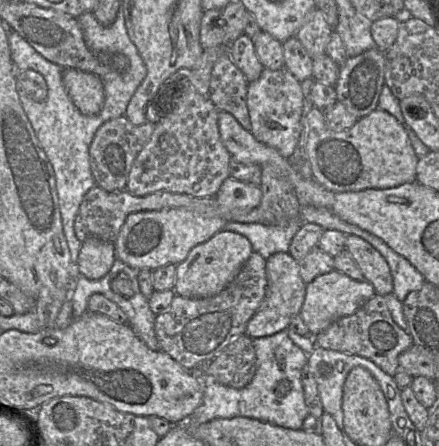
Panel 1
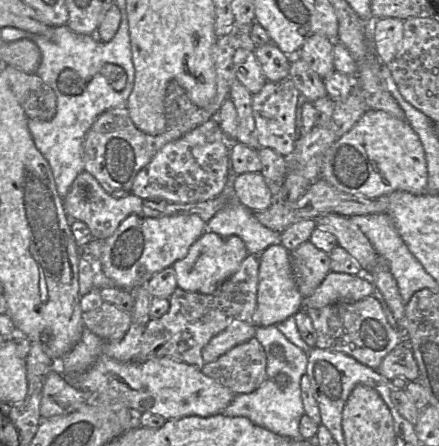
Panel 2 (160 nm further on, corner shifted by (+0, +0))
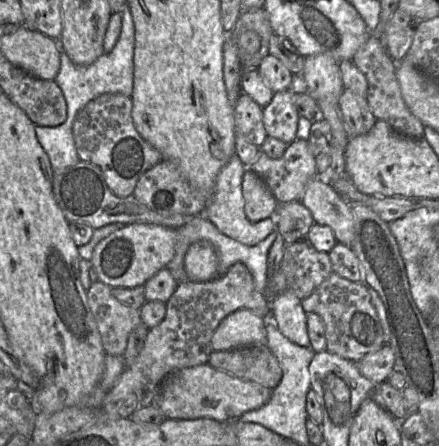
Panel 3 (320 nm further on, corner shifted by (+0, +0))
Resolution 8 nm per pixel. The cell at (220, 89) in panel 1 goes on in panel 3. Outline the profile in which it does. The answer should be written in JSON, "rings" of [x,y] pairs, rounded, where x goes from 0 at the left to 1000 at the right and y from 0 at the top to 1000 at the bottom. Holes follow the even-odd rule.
{"rings":[[[558,209],[547,211],[533,235],[533,280],[538,303],[551,303],[590,332],[608,309],[599,242]]]}

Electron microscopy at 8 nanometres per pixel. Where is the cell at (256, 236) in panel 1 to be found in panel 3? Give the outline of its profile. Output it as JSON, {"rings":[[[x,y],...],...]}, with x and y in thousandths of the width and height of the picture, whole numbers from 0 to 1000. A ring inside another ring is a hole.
{"rings":[[[535,343],[497,388],[481,446],[465,482],[508,525],[558,547],[579,552],[601,538],[615,522],[629,518],[626,487],[610,487],[588,498],[572,498],[556,473],[556,442],[551,426],[554,392],[563,379]]]}

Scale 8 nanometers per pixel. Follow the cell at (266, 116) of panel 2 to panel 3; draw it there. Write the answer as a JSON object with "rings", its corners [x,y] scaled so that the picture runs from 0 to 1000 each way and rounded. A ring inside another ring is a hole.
{"rings":[[[656,200],[622,211],[617,229],[599,242],[599,280],[608,305],[661,323],[677,309],[681,256],[667,233],[670,209]]]}

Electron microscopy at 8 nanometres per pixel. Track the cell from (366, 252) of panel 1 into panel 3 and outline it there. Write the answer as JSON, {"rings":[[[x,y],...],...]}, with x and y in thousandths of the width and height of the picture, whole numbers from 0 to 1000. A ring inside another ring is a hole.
{"rings":[[[736,397],[699,413],[686,453],[706,471],[718,500],[749,507],[770,545],[797,552],[806,536],[800,457],[781,446]]]}

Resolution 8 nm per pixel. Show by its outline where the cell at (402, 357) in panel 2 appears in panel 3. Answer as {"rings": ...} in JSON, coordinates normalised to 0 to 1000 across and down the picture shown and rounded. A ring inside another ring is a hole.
{"rings":[[[875,771],[863,785],[834,794],[811,818],[831,848],[863,863],[897,832],[897,789],[886,771]]]}

